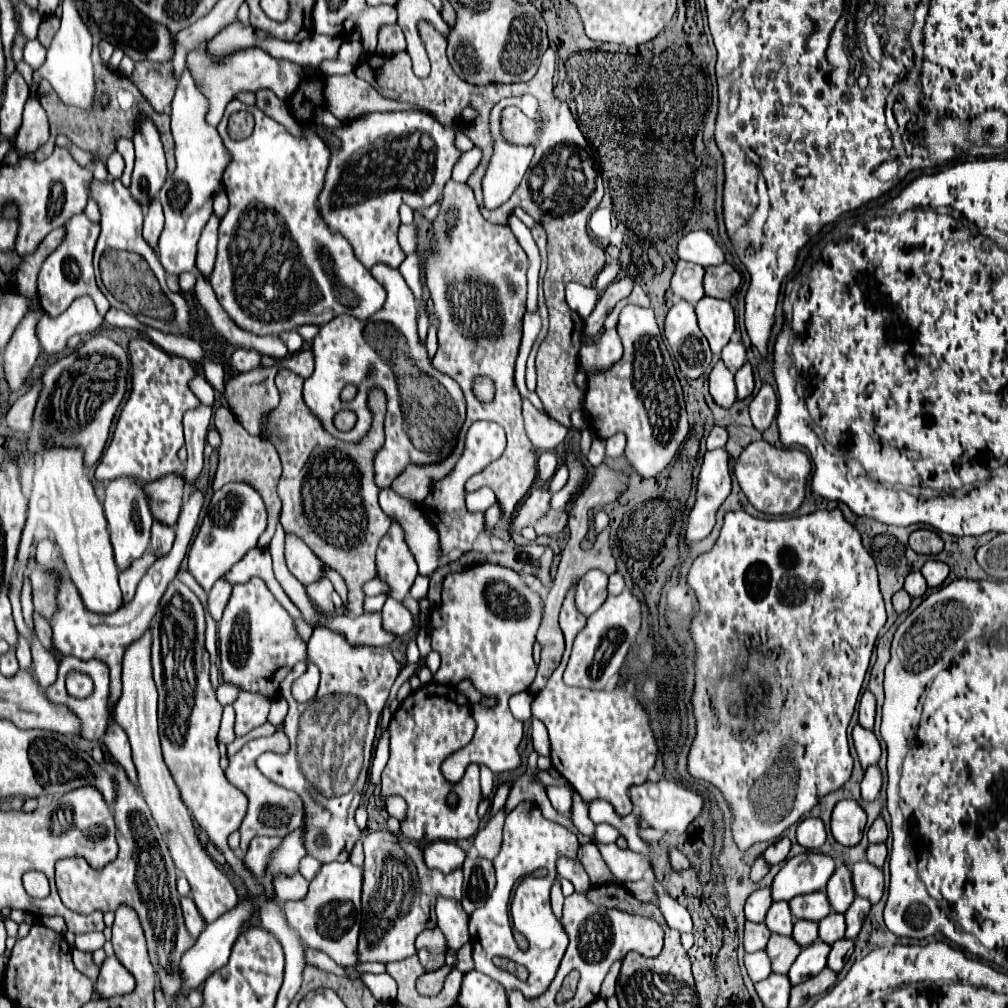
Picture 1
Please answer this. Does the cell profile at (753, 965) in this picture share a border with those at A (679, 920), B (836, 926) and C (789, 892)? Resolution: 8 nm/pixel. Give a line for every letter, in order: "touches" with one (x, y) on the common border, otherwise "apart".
A: apart
B: apart
C: apart

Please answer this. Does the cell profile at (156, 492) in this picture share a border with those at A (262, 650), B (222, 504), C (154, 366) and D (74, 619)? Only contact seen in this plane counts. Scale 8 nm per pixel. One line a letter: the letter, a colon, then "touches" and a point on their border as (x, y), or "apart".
A: apart
B: apart
C: touches (165, 476)
D: touches (178, 516)

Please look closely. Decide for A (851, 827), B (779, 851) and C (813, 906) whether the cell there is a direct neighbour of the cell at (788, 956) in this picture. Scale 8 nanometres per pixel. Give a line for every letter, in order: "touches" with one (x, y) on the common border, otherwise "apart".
A: apart
B: apart
C: apart

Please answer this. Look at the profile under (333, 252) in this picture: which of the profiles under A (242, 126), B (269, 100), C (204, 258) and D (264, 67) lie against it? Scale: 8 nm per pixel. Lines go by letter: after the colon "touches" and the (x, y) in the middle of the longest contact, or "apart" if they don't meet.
A: touches (229, 134)
B: touches (280, 123)
C: touches (216, 250)
D: touches (224, 111)

